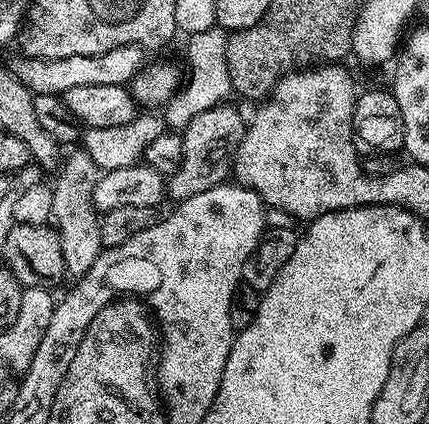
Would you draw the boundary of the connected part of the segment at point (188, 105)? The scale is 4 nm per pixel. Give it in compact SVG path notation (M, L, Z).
M214 25L208 30L189 35L187 41L187 57L191 67L189 79L170 98L163 109L166 126L175 131L184 130L191 119L203 111L211 110L219 104L224 104L233 93L232 80L229 79L227 61L228 30Z

